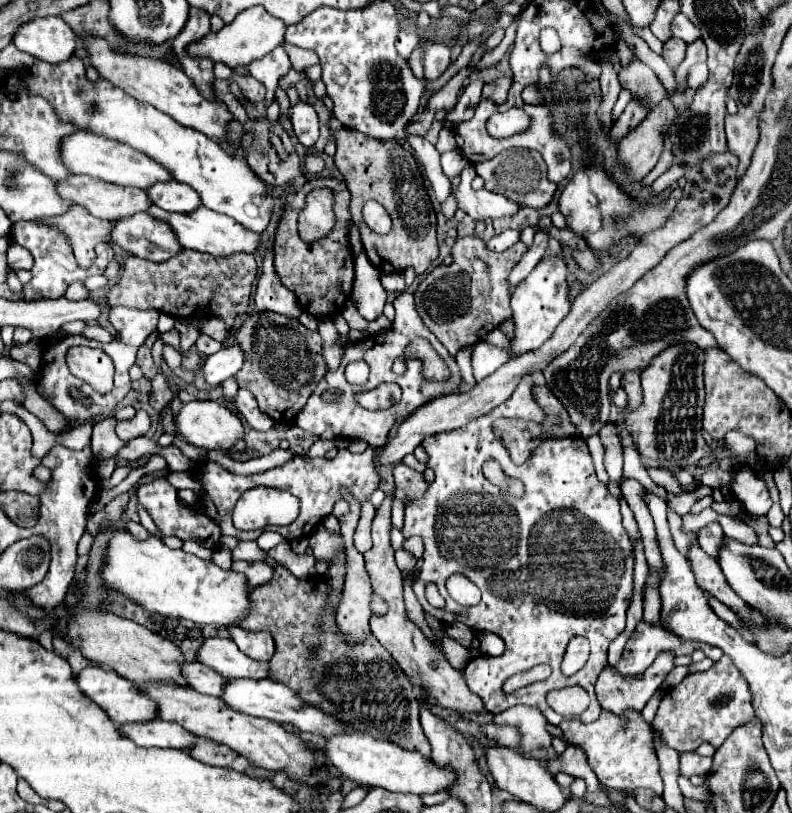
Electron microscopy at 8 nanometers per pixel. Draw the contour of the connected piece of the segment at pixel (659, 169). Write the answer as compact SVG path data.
M665 148L663 154L661 154L661 158L659 158L659 162L657 162L657 166L655 166L655 168L653 168L653 170L651 170L643 180L641 180L641 186L643 186L643 188L645 188L645 186L651 186L651 184L653 184L653 182L655 182L655 180L657 180L657 178L659 178L659 176L661 176L661 174L671 166L671 164L673 164L671 150Z

